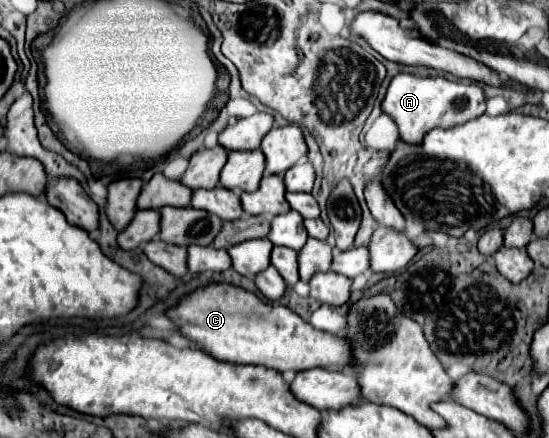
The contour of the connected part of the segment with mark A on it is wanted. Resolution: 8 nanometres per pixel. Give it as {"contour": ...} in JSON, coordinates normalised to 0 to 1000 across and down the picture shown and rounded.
{"contour":[[[721,169],[710,183],[703,224],[696,228],[696,251],[718,269],[729,292],[729,315],[743,329],[765,329],[765,315],[794,292],[820,292],[867,269],[885,256],[885,219],[871,192],[816,183],[809,174],[765,178],[754,169]]]}

